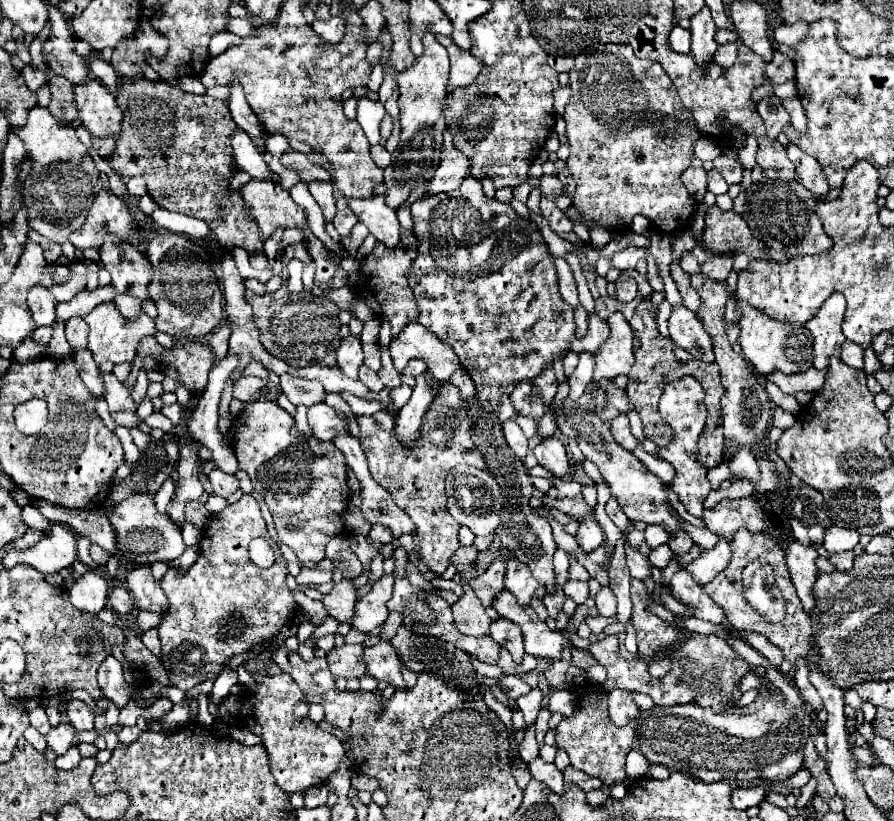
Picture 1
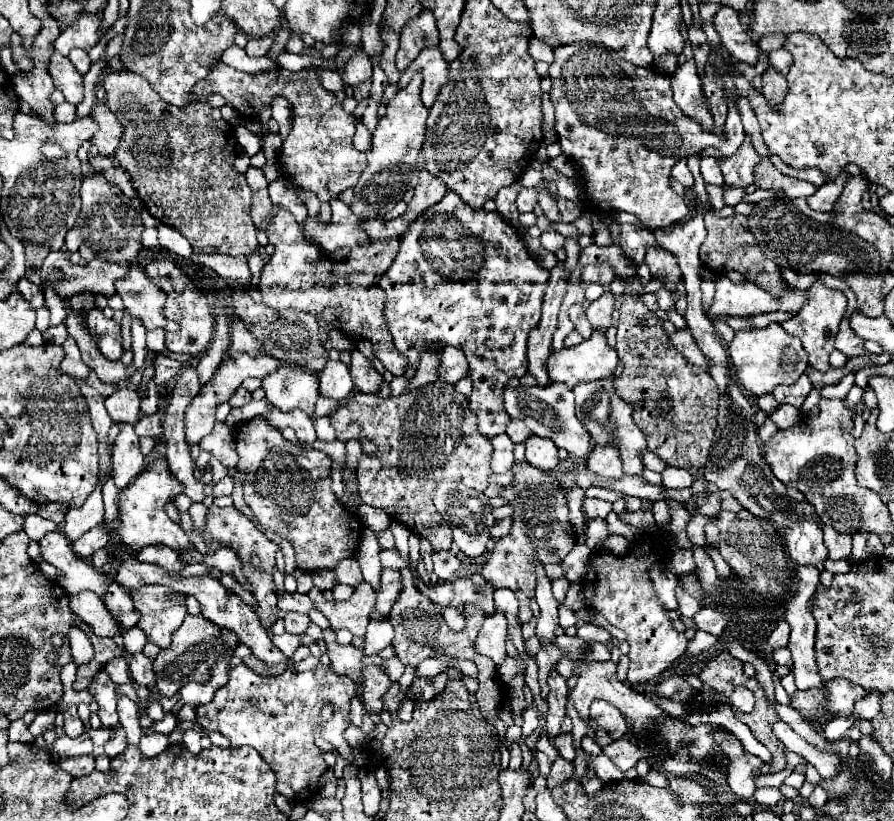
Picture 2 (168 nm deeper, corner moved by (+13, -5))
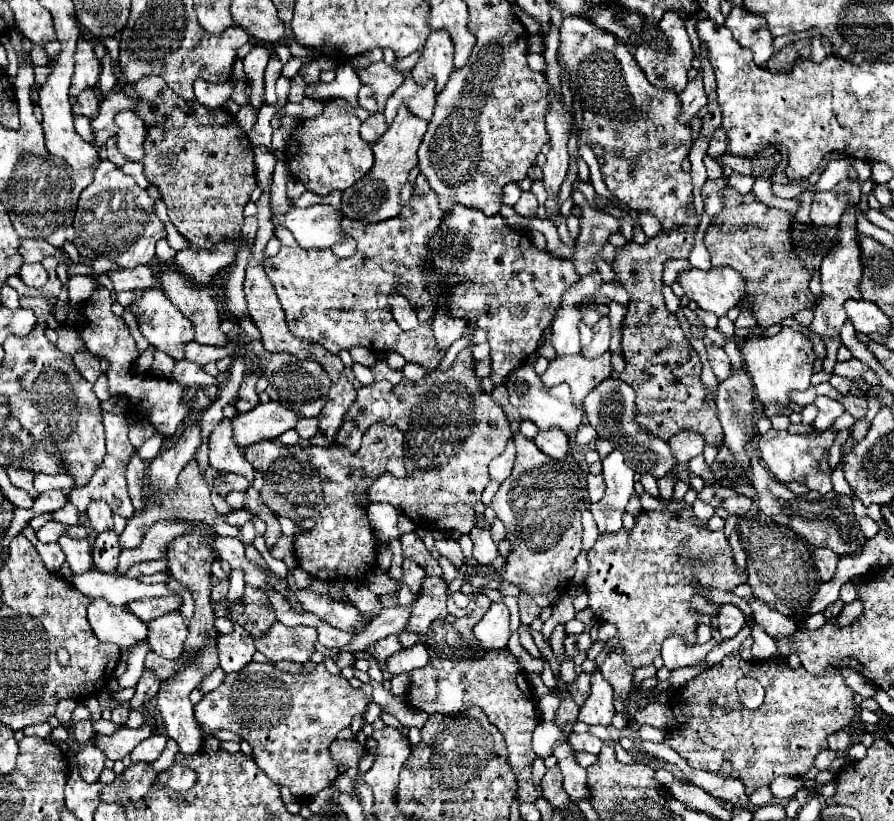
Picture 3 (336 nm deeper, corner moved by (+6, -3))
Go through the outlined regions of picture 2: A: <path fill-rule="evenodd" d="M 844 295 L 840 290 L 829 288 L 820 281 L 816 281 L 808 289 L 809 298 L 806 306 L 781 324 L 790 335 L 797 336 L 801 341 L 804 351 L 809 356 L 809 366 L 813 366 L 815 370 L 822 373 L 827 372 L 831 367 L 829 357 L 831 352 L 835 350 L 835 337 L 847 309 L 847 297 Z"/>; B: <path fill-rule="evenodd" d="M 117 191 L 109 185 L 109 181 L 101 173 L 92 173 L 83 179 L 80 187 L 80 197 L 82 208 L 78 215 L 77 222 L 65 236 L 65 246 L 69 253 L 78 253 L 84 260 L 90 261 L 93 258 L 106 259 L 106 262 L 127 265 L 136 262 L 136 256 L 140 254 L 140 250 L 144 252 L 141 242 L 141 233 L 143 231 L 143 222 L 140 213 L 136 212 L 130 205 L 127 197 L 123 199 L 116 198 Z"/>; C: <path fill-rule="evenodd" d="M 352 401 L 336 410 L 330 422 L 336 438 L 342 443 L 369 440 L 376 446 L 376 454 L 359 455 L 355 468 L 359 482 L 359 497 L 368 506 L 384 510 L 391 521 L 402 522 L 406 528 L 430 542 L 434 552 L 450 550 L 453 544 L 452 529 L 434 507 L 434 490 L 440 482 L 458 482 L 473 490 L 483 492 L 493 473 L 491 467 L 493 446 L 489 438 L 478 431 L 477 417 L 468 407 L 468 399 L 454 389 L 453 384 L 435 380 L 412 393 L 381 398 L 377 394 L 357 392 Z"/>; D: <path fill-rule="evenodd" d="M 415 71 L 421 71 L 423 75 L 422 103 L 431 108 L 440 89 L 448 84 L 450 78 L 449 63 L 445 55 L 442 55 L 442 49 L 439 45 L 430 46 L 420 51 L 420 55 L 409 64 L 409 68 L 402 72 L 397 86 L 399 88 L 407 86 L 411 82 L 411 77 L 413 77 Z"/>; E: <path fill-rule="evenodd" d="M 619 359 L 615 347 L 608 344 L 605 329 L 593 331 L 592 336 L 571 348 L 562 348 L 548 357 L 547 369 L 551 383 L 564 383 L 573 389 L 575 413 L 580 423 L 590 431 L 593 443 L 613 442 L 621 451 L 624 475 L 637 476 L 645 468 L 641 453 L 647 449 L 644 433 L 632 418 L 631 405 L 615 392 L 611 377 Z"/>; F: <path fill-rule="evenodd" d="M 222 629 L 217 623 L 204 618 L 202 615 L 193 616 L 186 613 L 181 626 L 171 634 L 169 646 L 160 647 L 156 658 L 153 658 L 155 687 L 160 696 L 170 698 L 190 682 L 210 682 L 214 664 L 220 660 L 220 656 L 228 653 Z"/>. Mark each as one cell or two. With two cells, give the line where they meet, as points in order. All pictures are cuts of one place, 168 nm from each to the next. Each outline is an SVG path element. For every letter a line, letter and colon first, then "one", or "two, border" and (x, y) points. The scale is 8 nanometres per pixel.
A: one
B: one
C: one
D: one
E: two, border (610, 378), (581, 383), (572, 388)
F: one

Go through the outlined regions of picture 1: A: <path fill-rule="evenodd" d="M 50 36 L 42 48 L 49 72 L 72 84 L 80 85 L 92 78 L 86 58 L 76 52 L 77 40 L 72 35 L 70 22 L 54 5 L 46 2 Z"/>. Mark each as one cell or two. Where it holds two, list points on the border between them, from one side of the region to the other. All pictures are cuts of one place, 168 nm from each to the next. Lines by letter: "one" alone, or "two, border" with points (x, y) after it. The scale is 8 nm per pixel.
A: one

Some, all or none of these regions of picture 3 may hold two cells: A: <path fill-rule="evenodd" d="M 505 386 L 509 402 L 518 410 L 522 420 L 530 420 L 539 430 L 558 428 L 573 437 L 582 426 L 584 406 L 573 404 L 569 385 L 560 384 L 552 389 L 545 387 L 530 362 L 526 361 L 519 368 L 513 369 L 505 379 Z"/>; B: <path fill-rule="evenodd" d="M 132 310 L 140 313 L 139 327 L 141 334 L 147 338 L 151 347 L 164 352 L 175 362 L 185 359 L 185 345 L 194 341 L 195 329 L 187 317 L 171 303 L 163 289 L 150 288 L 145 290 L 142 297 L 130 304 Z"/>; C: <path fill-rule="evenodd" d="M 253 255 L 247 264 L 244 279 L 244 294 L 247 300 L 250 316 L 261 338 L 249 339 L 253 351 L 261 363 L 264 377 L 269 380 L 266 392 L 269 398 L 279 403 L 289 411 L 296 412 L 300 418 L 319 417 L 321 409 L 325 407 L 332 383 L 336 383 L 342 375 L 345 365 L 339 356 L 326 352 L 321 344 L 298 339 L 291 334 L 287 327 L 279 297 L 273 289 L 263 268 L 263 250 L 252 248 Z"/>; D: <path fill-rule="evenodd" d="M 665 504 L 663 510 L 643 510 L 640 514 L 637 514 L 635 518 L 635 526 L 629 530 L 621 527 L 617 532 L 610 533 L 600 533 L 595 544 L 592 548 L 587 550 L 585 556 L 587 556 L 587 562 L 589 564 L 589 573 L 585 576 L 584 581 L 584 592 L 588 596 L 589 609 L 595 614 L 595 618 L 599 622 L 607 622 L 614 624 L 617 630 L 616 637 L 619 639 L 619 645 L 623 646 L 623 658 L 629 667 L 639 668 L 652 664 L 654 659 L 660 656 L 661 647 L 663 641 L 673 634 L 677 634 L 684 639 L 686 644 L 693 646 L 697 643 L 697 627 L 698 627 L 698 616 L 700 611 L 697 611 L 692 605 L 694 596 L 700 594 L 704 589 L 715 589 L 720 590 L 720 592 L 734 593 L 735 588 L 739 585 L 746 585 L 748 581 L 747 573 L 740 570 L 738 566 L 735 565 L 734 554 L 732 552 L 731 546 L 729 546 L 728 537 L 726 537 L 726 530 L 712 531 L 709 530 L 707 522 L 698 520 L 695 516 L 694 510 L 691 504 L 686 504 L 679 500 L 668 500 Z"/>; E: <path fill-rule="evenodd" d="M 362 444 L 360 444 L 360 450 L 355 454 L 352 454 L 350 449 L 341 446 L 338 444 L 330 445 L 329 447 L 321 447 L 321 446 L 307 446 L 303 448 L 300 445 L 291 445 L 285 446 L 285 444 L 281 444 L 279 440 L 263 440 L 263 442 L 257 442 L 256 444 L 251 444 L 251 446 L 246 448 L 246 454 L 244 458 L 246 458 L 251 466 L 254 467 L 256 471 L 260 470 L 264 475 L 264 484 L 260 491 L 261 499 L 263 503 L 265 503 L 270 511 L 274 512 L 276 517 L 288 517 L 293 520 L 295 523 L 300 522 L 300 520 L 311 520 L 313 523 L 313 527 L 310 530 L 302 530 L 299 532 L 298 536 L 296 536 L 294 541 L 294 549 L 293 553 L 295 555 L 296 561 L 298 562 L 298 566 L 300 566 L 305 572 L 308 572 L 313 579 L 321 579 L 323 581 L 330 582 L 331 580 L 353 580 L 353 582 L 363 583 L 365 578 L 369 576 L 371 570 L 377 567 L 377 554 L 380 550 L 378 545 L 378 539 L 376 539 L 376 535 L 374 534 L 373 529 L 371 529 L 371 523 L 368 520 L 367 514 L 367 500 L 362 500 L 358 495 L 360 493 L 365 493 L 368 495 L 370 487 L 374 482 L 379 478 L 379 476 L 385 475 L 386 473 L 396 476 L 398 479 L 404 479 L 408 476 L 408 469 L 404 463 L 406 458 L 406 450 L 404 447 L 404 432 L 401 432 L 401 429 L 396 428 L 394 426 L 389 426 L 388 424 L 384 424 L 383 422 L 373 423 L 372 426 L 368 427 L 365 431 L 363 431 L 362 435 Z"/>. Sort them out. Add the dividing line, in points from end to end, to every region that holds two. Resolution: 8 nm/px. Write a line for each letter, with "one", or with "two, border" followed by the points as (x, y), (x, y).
A: one
B: one
C: two, border (260, 339), (269, 351), (289, 351), (301, 358), (313, 359), (332, 382)
D: one
E: one

